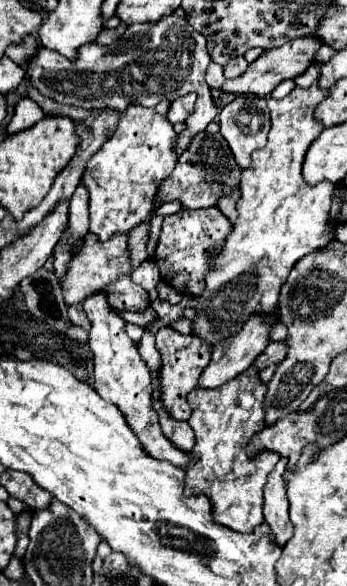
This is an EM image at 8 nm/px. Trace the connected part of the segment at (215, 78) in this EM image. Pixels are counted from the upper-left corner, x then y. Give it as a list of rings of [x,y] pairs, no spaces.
[[[211,63],[205,71],[205,79],[209,83],[209,87],[221,87],[223,85],[223,67],[217,65],[217,63]]]

